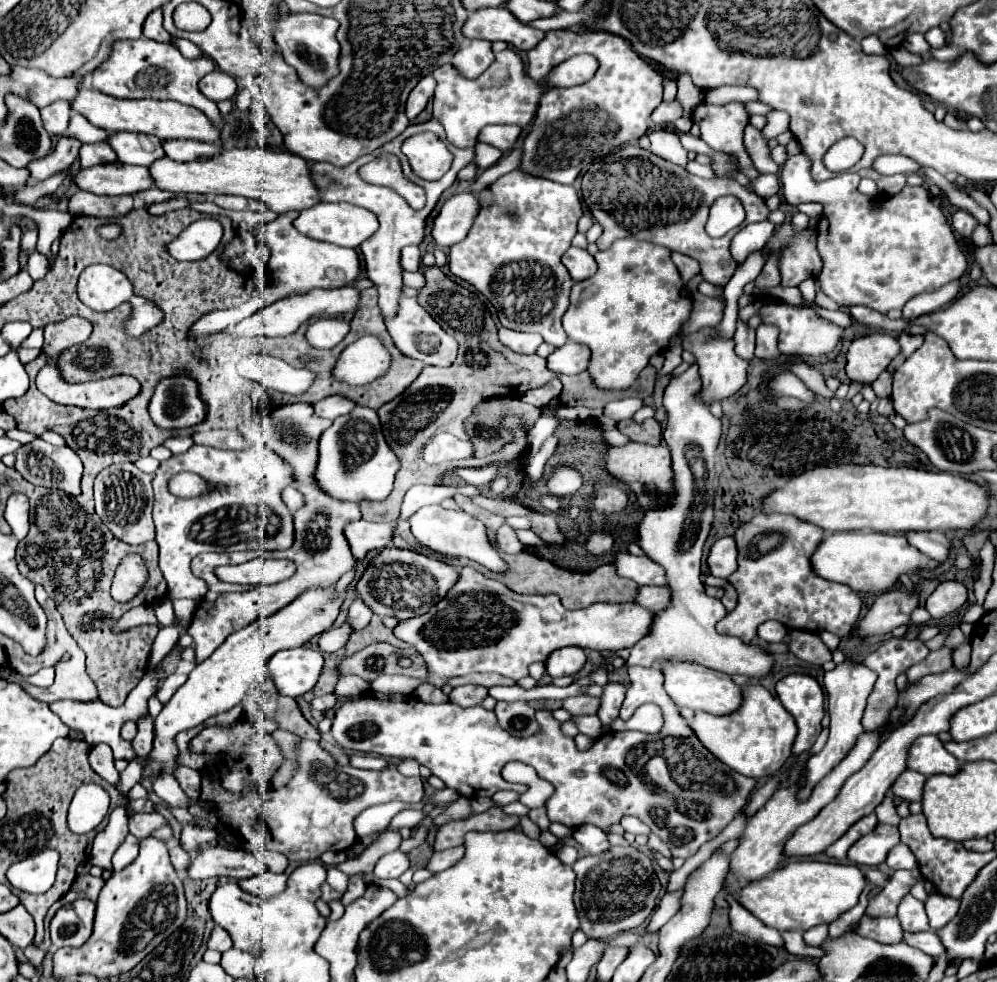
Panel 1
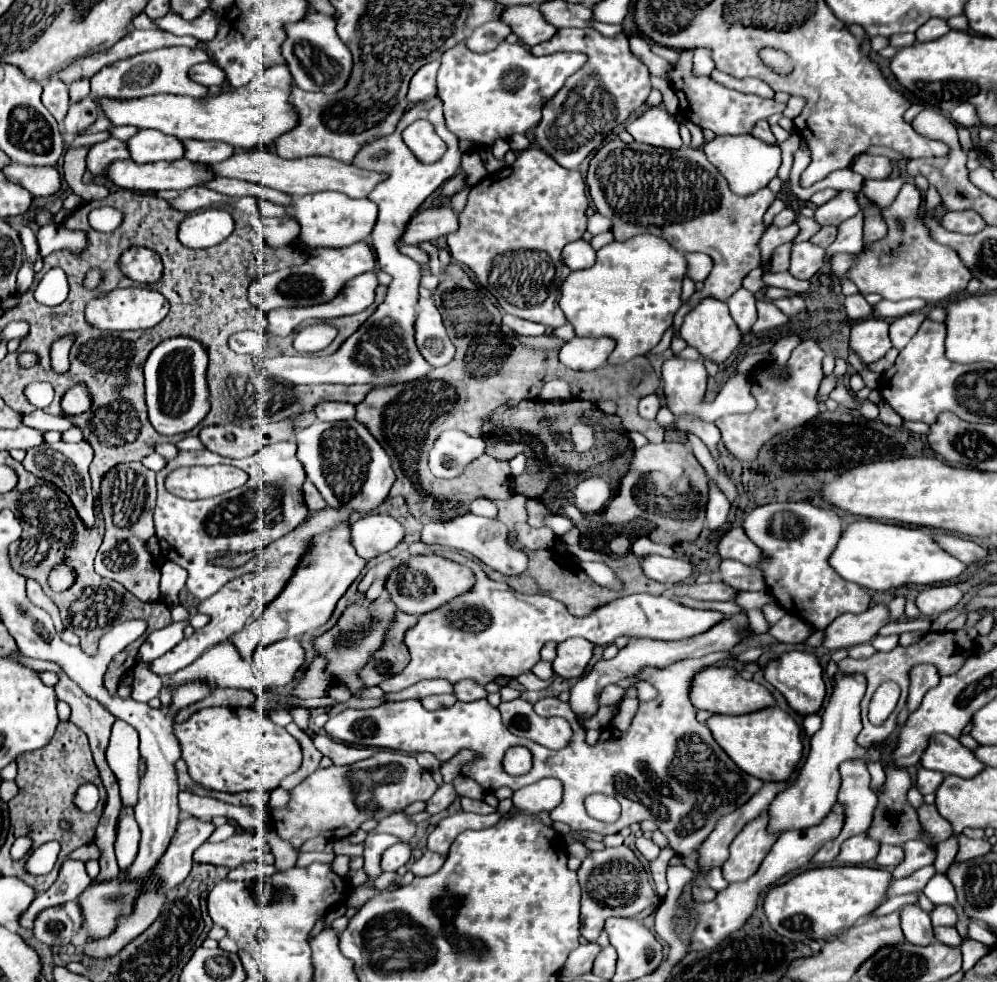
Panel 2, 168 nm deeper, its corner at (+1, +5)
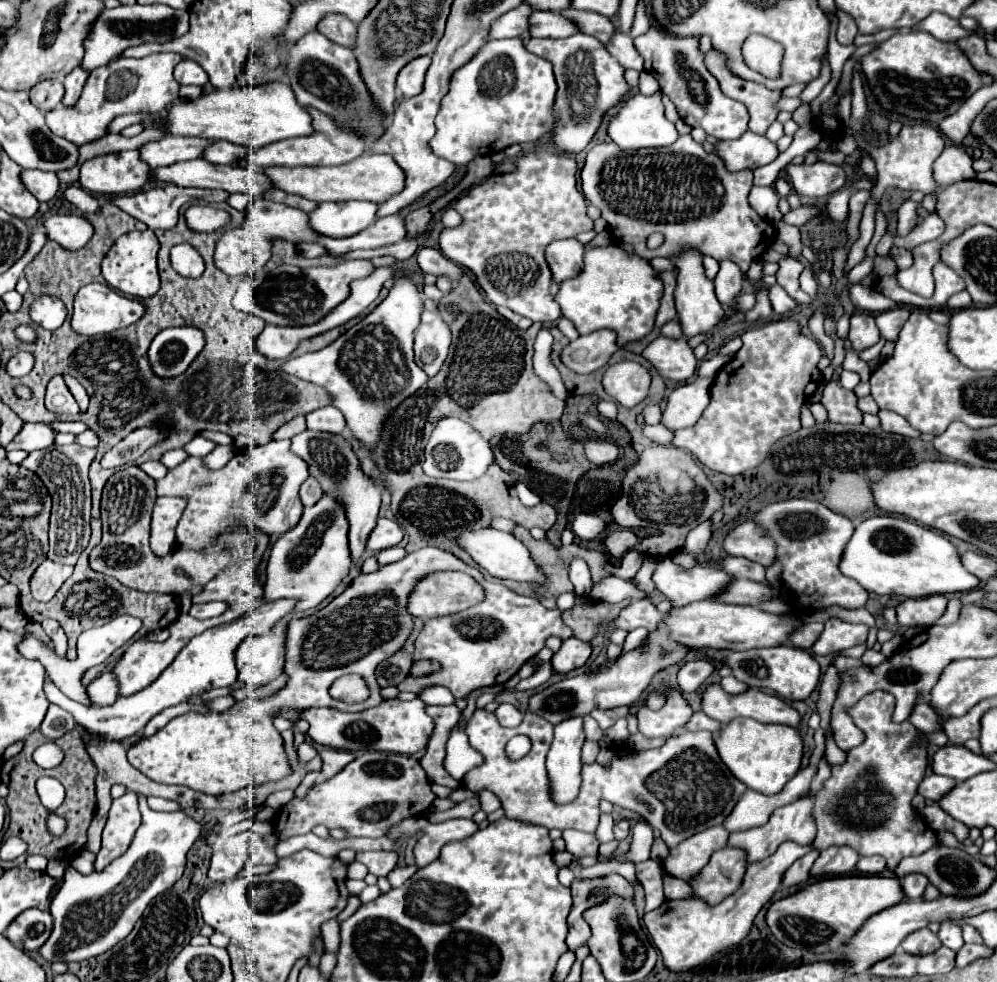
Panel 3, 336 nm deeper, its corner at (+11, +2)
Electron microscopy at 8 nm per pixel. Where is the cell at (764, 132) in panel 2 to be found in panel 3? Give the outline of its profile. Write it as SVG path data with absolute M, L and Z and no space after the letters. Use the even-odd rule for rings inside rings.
M716 48L706 54L706 66L720 82L720 88L726 96L746 104L750 112L750 130L756 134L766 134L774 116L778 116L776 102L782 98L782 90L768 90L762 84L734 76L726 64L724 52L716 52Z

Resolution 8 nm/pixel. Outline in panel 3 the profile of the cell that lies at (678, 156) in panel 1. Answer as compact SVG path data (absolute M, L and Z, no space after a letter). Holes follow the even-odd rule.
M656 92L652 96L644 94L630 94L624 98L618 114L608 124L608 136L614 144L618 144L622 150L638 150L638 148L656 148L656 146L668 146L678 140L678 130L672 122L664 118L664 106L662 106L662 94Z

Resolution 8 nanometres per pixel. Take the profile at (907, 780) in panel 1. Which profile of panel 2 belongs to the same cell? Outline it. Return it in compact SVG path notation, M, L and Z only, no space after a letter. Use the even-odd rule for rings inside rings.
M918 769L916 771L916 789L926 795L926 793L934 793L936 787L942 783L944 779L944 773L938 773L938 771L928 771L928 769Z

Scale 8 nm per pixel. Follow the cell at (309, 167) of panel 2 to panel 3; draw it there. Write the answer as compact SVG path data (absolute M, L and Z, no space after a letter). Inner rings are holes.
M362 154L342 166L300 166L300 168L266 168L268 178L276 188L304 196L316 202L344 202L344 200L370 200L382 204L384 200L404 190L404 170L386 154Z

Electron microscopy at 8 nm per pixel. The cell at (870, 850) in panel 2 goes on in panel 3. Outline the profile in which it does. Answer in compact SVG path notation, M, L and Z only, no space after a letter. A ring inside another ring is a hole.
M832 846L820 852L810 874L812 876L844 876L856 868L858 852L848 846Z

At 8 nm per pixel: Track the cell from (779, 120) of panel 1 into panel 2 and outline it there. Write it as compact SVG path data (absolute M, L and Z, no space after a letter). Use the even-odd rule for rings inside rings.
M790 97L790 99L786 101L786 109L782 111L782 115L788 117L788 119L794 119L794 117L800 115L802 107L804 107L804 99L800 99L800 97Z

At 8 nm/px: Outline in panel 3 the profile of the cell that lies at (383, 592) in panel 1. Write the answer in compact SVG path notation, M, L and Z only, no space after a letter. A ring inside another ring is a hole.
M436 572L436 574L428 574L416 584L408 600L408 610L416 618L430 620L430 618L462 612L470 606L480 604L480 600L484 600L484 588L472 576L464 572Z

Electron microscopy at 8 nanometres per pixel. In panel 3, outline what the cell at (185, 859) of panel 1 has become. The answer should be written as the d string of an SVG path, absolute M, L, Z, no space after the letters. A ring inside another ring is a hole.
M138 794L138 804L142 824L124 856L116 858L104 872L92 872L88 876L76 872L72 866L66 866L64 884L50 906L54 928L50 938L38 950L44 960L82 962L92 956L100 956L124 940L132 932L148 902L168 890L184 874L186 852L206 826L194 822L184 812L150 810L144 794Z

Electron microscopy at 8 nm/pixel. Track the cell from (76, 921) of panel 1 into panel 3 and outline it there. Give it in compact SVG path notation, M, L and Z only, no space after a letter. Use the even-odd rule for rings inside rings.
M38 908L24 910L6 930L6 936L12 944L22 950L38 950L52 932L52 916L50 912L42 912Z

